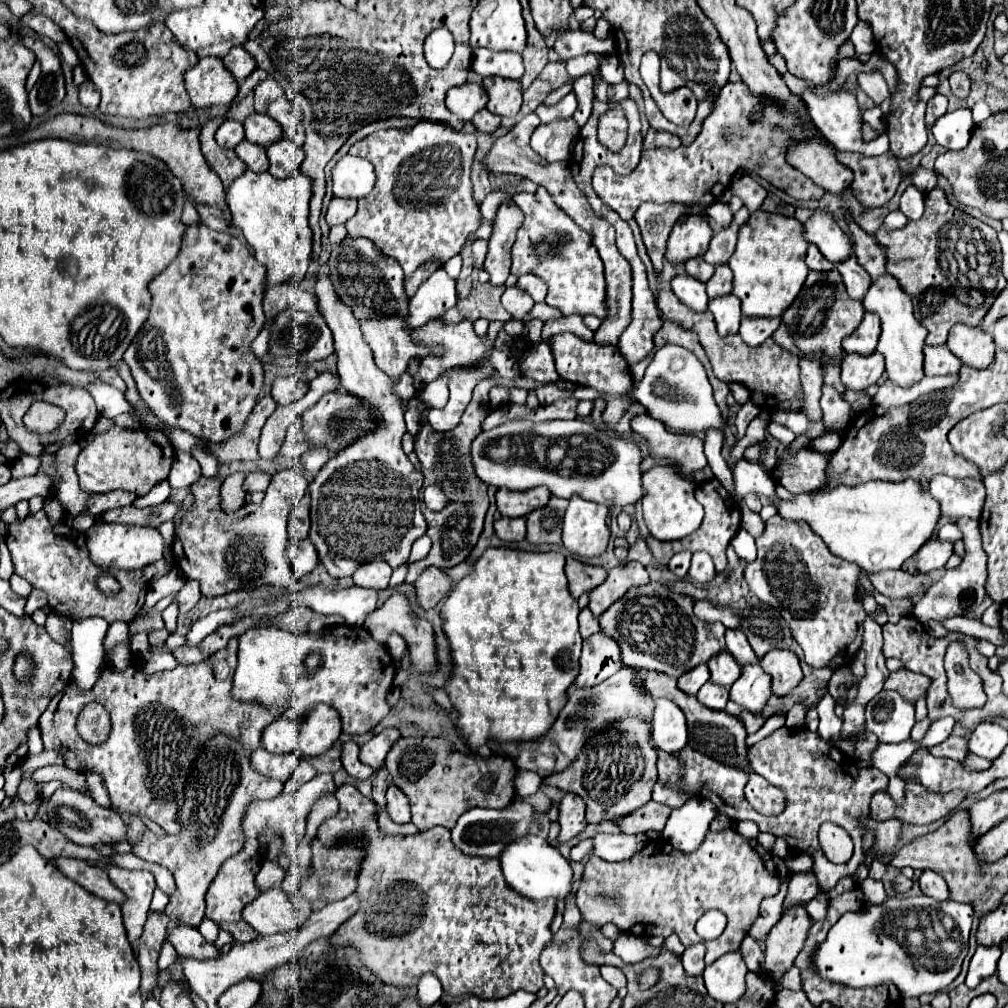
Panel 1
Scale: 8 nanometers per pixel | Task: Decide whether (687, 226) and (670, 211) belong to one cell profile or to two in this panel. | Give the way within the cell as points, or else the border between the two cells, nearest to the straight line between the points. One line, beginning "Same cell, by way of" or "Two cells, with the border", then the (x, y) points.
Two cells, with the border (665, 260), (666, 243), (675, 222), (683, 216), (701, 213)

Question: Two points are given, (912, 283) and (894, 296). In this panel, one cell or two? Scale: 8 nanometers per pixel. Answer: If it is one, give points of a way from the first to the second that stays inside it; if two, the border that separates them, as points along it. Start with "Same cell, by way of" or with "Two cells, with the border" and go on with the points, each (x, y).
Two cells, with the border (889, 274), (893, 275), (901, 283), (903, 290), (912, 302), (915, 318), (928, 330), (928, 336), (925, 340), (926, 345)

